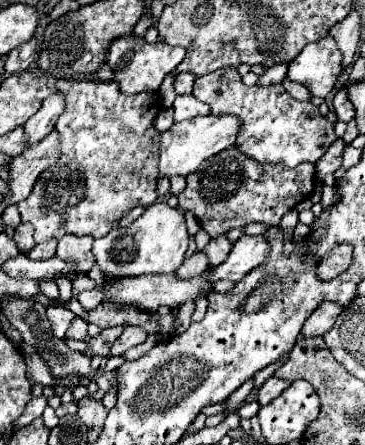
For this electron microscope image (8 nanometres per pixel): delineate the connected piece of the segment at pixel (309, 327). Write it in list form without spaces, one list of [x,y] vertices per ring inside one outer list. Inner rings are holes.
[[[322,302],[312,314],[310,318],[304,322],[302,326],[302,336],[312,338],[312,336],[324,336],[324,332],[328,332],[336,318],[340,316],[344,308],[340,304],[332,304],[332,302]]]

